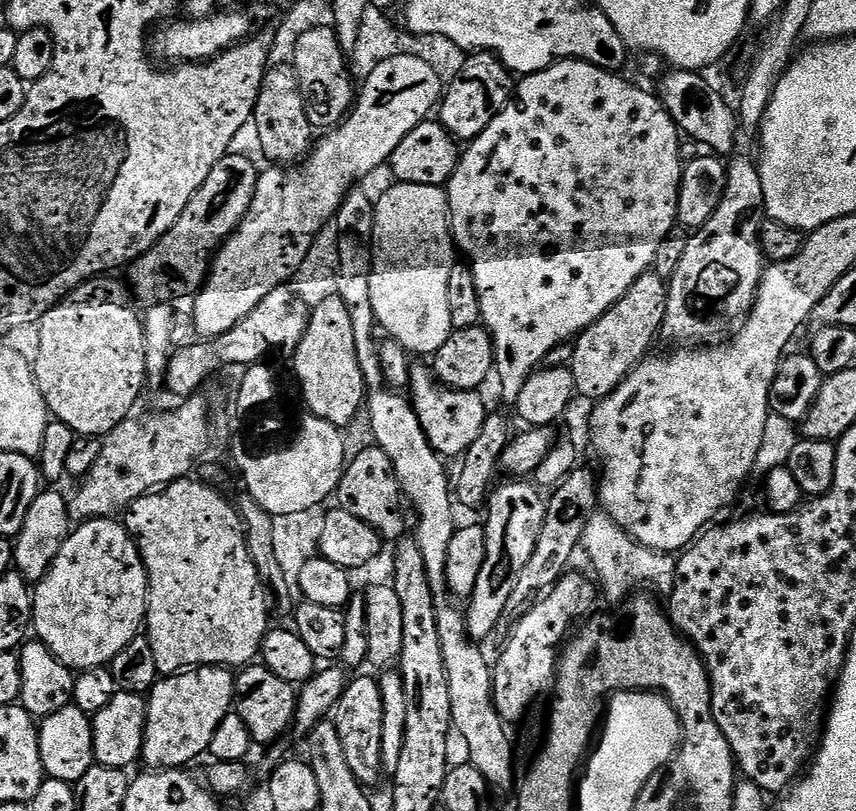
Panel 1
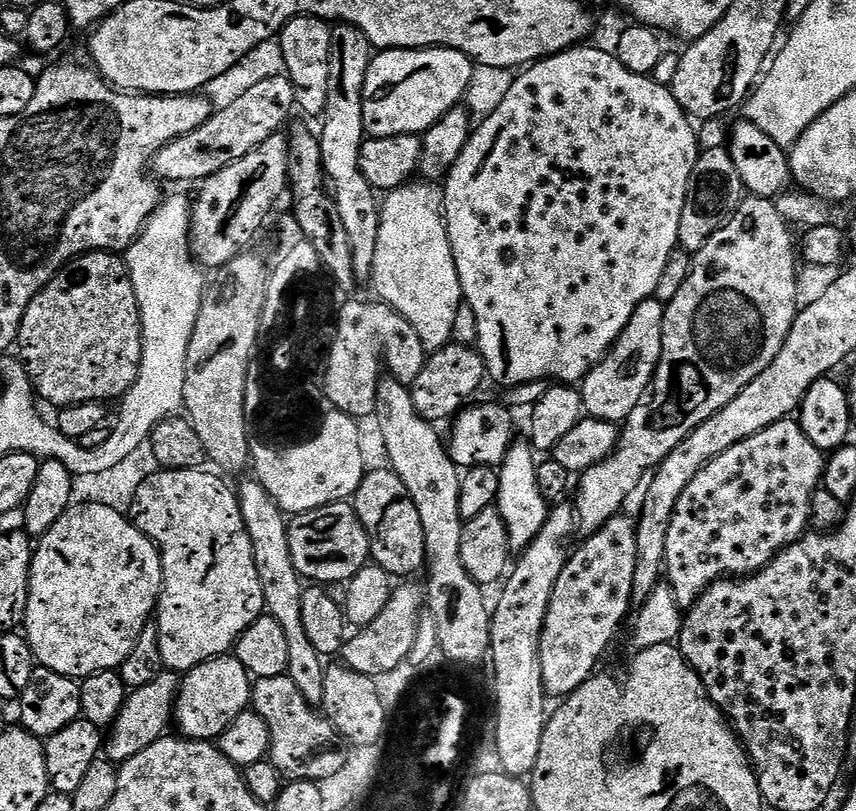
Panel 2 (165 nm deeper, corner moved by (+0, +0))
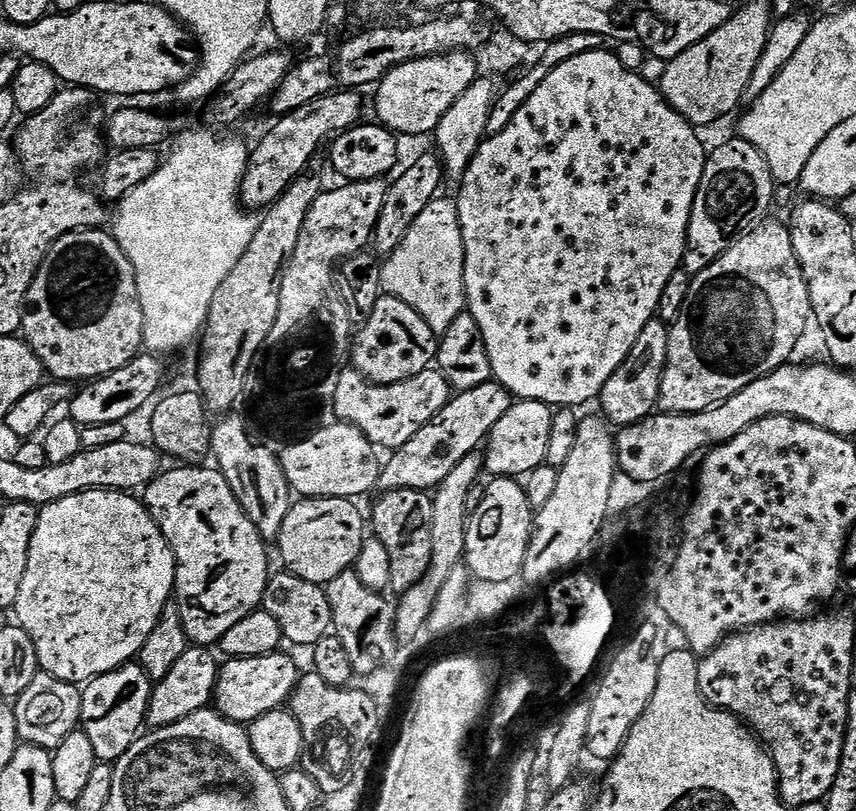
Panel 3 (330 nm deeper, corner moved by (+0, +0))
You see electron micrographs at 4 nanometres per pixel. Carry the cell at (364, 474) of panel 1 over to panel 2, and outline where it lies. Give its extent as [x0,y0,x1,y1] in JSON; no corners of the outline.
[354,467,425,578]

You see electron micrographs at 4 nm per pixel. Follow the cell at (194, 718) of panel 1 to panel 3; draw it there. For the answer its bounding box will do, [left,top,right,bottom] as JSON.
[215,650,297,726]

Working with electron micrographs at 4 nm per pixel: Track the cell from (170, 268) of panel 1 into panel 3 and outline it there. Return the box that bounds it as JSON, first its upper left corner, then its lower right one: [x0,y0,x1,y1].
[240,90,361,210]

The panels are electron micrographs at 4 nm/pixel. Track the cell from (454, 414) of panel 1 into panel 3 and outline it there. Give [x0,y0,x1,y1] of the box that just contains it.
[482,399,553,478]

